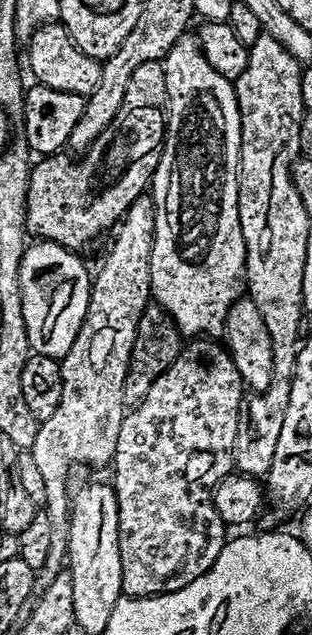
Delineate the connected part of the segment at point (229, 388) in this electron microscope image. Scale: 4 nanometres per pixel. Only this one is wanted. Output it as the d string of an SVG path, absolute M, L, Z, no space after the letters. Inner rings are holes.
M194 337L182 348L182 354L167 371L156 377L152 389L140 400L135 407L129 408L123 414L120 425L120 437L116 437L116 453L112 460L114 467L114 496L118 506L118 548L120 549L120 573L122 574L122 594L132 599L147 599L153 595L167 595L176 589L184 589L196 577L200 577L220 557L220 549L228 541L228 524L222 520L220 513L216 513L213 490L225 475L234 471L234 442L236 441L236 425L238 411L244 402L244 384L236 365L232 361L229 351L221 342L210 337Z

